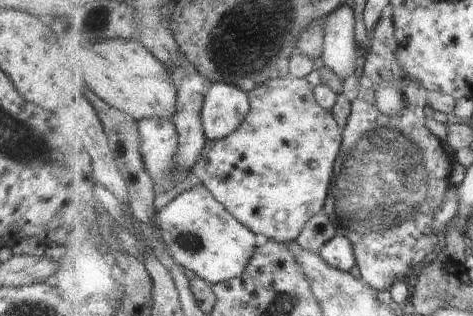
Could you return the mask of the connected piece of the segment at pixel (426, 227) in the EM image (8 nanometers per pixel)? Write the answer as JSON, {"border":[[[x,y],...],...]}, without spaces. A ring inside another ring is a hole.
{"border":[[[384,17],[377,29],[371,33],[372,46],[366,53],[368,60],[361,78],[360,92],[352,97],[352,115],[348,125],[343,128],[343,151],[336,165],[336,178],[329,191],[325,209],[325,212],[331,215],[337,230],[351,239],[362,278],[377,292],[391,292],[399,281],[405,279],[412,283],[415,267],[437,251],[437,243],[442,243],[444,237],[443,234],[438,236],[435,233],[433,223],[437,221],[437,213],[443,201],[447,197],[454,197],[456,189],[451,183],[456,157],[447,151],[441,139],[433,133],[433,125],[429,125],[429,89],[421,85],[421,81],[409,77],[405,65],[401,65],[396,34],[396,25],[391,17]],[[385,79],[407,81],[409,101],[407,109],[403,109],[399,117],[385,115],[377,105],[377,91]]]}

